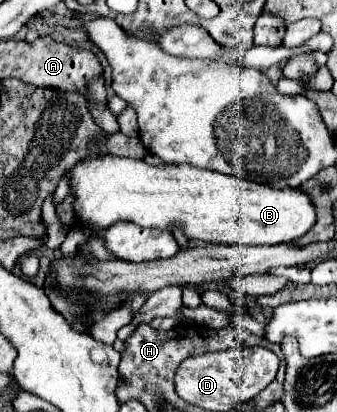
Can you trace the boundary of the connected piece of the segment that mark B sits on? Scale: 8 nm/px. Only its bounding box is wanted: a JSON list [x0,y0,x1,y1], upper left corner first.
[69,155,317,245]

